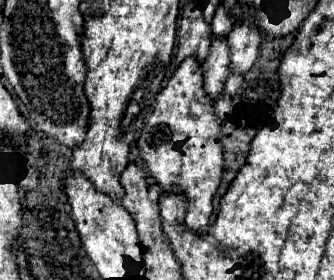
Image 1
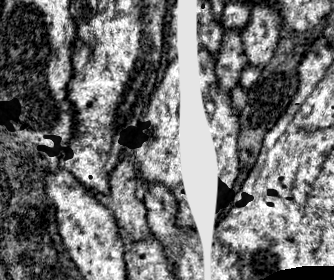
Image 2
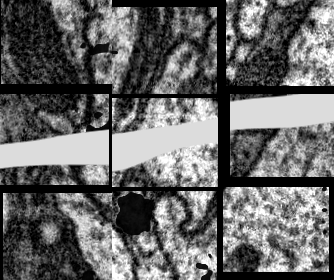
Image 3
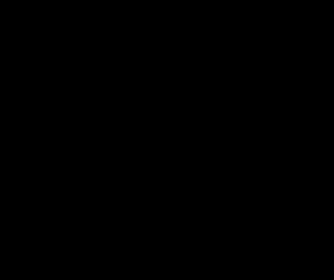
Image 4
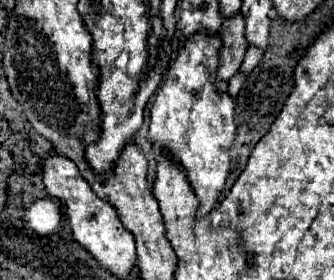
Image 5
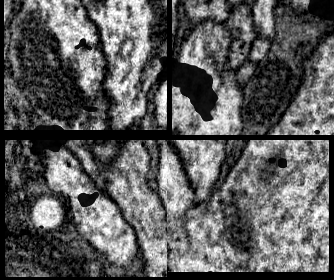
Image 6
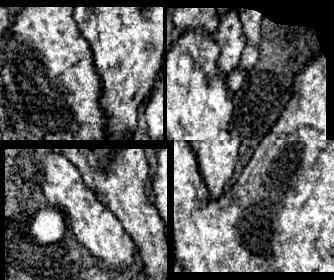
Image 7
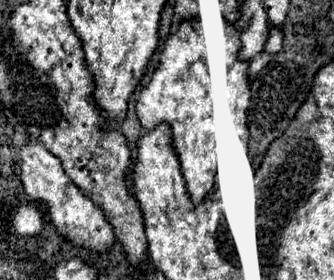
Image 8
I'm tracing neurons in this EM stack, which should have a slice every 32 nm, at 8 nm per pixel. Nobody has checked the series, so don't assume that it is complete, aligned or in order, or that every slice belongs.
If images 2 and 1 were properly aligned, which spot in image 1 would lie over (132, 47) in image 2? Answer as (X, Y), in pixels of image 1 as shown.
(145, 45)

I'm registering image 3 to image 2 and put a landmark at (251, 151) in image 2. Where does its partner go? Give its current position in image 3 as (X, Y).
(247, 153)

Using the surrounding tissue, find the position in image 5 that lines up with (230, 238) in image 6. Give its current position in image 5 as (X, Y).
(236, 247)

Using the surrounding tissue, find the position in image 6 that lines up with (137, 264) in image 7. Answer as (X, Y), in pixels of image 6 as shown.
(136, 251)

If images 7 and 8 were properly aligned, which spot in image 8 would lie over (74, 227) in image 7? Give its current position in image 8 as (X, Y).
(55, 220)

